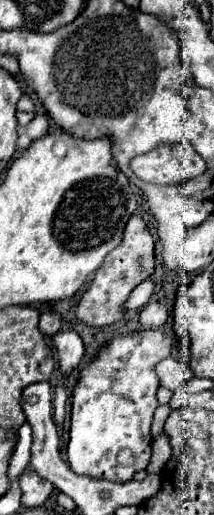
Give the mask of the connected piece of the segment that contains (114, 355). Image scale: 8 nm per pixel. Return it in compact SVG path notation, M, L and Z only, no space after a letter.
M146 329L146 331L130 333L112 339L106 347L100 349L92 365L80 371L80 379L72 391L72 427L70 427L70 443L68 443L68 465L76 475L126 483L128 479L134 477L136 471L146 469L152 453L150 423L158 407L156 391L160 385L154 373L154 365L170 357L174 345L176 341L172 341L162 329Z

